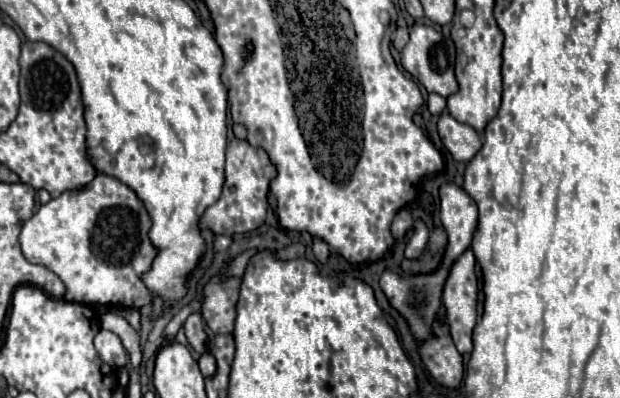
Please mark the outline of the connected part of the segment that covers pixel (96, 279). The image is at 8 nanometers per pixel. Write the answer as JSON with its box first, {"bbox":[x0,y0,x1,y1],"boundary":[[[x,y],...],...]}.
{"bbox":[20,173,158,309],"boundary":[[[98,173],[92,183],[82,189],[66,191],[56,199],[40,205],[40,209],[22,225],[20,247],[30,263],[44,265],[54,271],[66,285],[66,301],[84,305],[114,305],[122,309],[142,309],[154,303],[154,293],[142,283],[144,273],[150,271],[158,249],[150,241],[150,215],[140,197],[116,177]]]}

